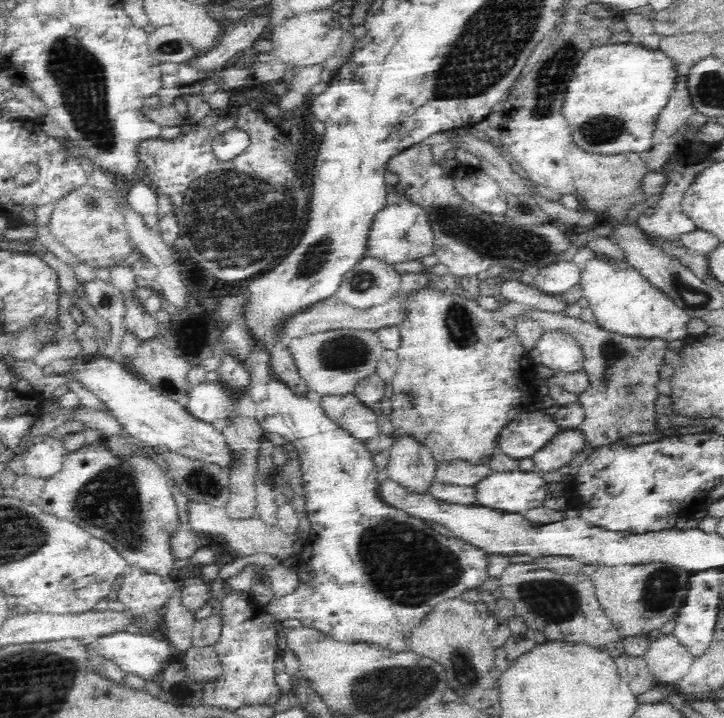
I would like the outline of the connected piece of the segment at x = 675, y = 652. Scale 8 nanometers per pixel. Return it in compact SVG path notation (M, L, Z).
M669 628L654 634L643 657L655 680L672 686L687 675L696 660Z

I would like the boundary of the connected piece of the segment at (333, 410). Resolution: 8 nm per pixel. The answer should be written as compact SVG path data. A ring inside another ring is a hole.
M354 393L329 395L318 400L326 417L347 430L350 436L366 442L379 433L376 423L377 409L366 406Z

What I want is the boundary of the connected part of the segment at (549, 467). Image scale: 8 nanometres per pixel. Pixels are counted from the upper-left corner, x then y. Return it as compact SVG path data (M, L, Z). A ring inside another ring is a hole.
M562 429L546 444L543 450L534 454L535 470L540 473L556 472L567 466L585 446L585 436L579 429Z

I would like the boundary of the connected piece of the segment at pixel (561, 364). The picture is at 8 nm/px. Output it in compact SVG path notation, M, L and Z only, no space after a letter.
M543 331L536 350L542 359L541 365L557 372L579 372L583 369L585 357L578 342L560 331Z

